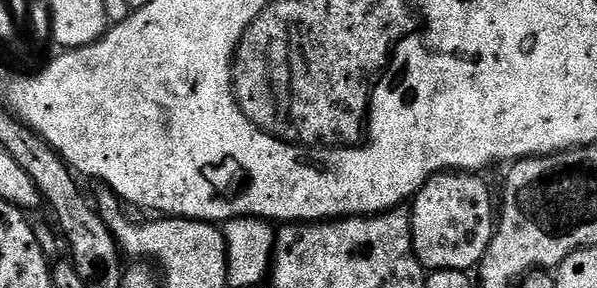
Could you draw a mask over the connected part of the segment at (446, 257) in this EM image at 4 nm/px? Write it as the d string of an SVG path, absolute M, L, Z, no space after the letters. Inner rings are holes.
M447 171L430 178L426 186L412 198L410 209L410 226L412 227L412 243L414 254L418 256L423 269L460 269L473 270L480 263L484 251L488 251L488 243L494 238L496 224L496 205L490 202L490 189L481 181L481 176L470 171Z

